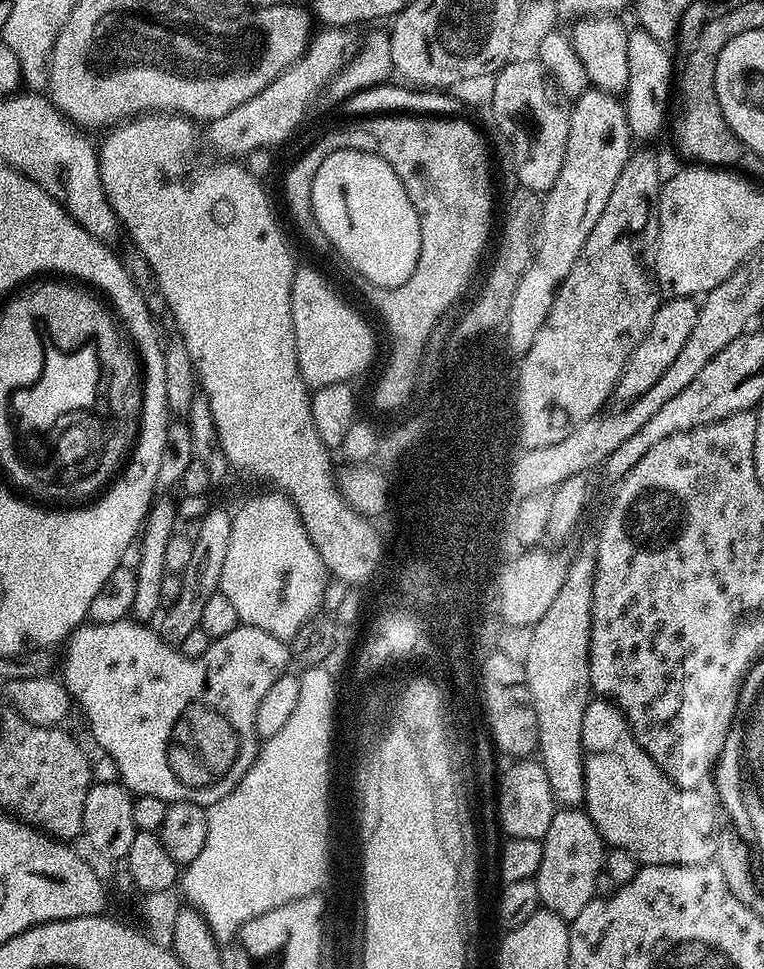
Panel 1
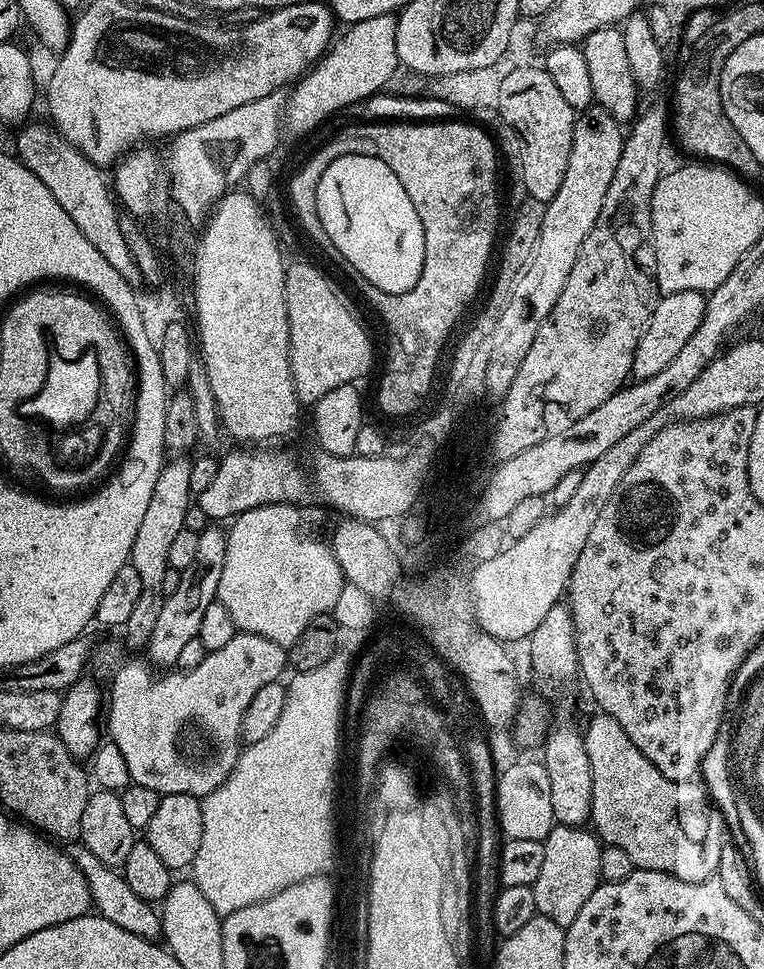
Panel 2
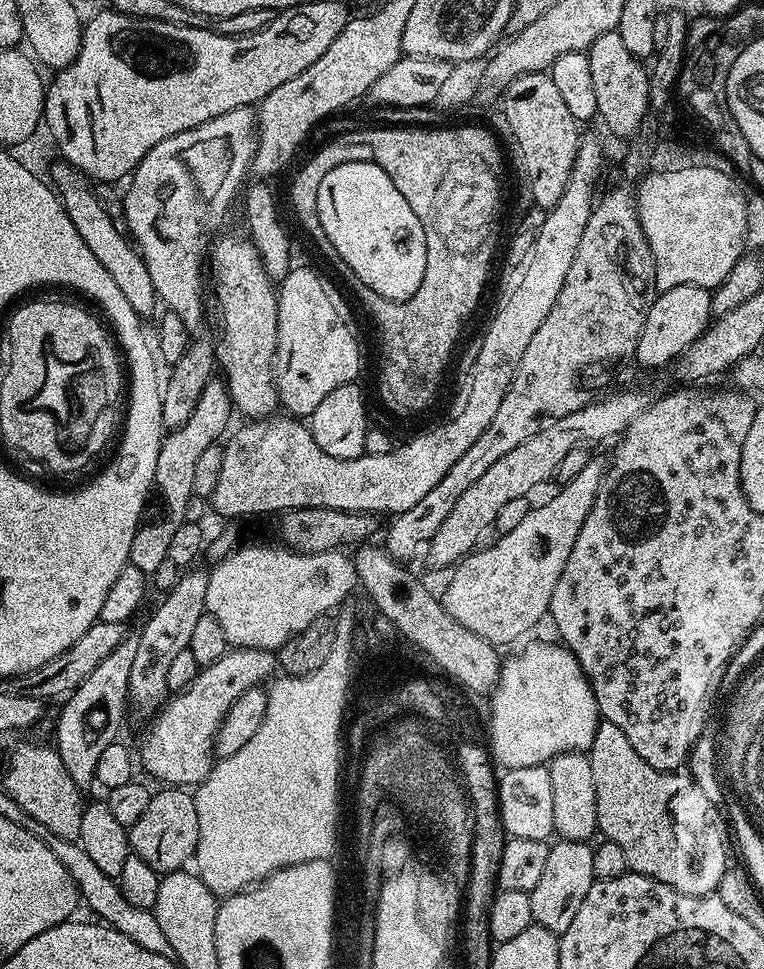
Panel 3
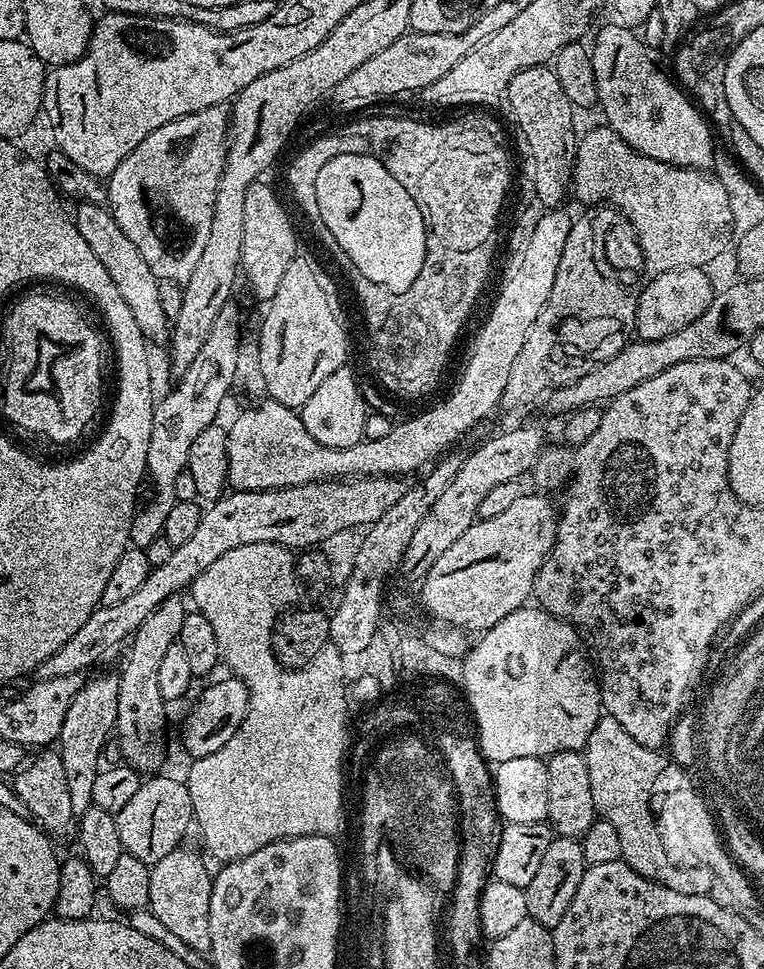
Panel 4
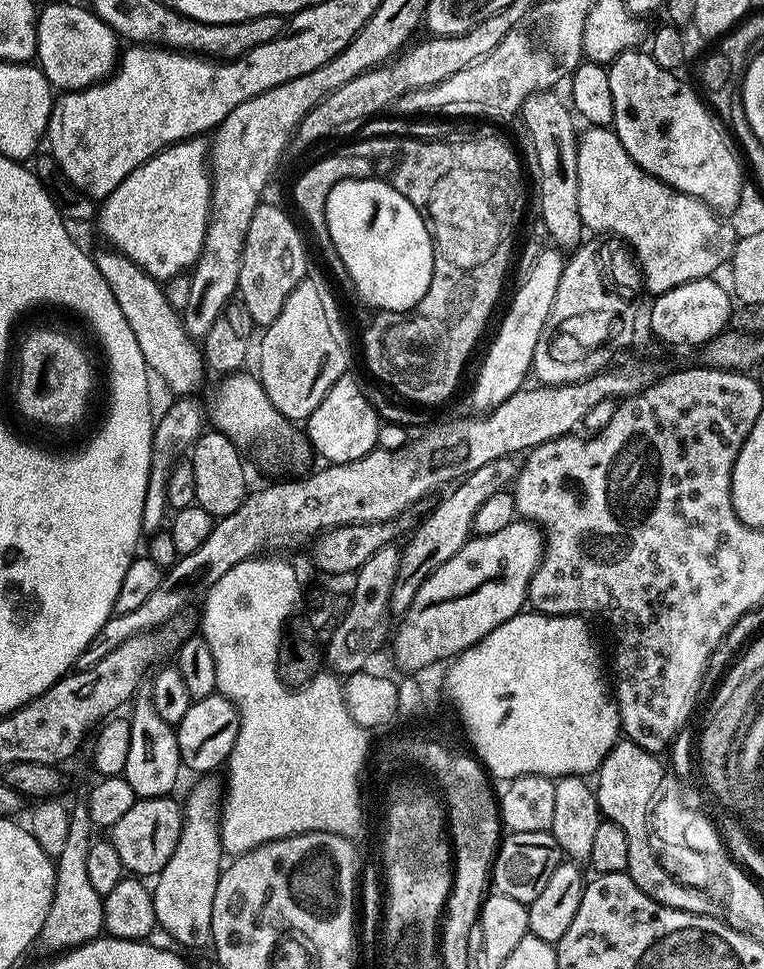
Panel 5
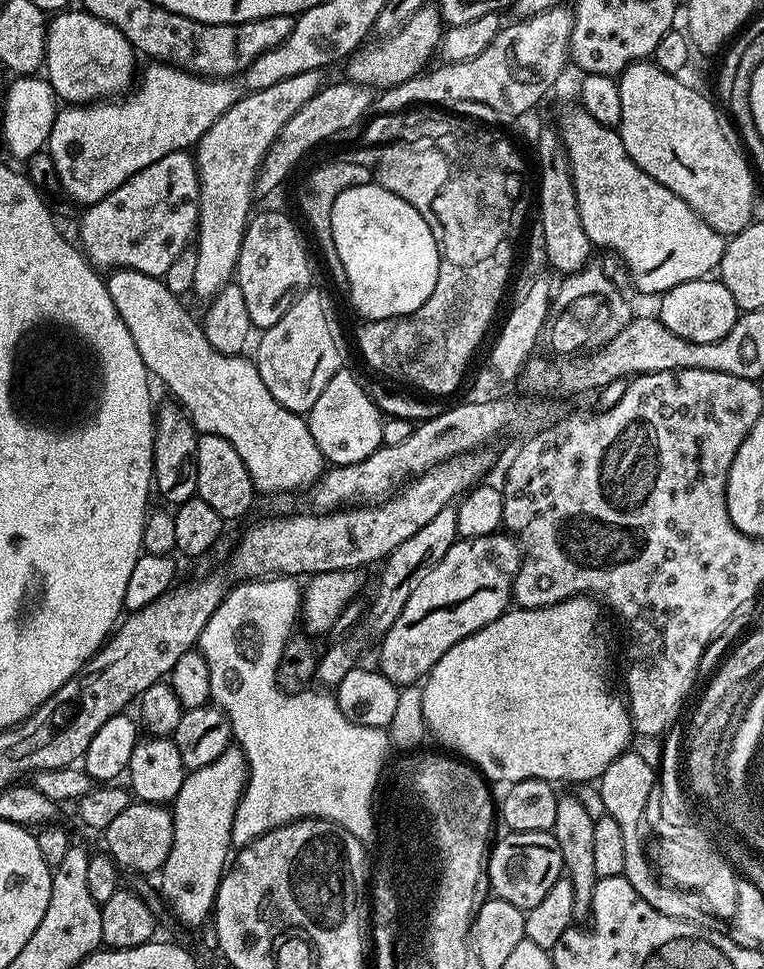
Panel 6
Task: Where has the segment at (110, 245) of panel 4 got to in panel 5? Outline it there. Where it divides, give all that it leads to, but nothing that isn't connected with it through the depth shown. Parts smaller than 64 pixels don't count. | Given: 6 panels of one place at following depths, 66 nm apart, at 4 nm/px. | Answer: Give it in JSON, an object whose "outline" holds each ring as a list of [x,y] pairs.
{"outline":[[[106,250],[95,253],[94,259],[99,273],[105,278],[106,284],[113,291],[126,322],[134,331],[134,338],[146,359],[149,371],[156,373],[164,380],[165,384],[178,396],[188,396],[195,393],[199,386],[206,365],[203,351],[190,337],[185,328],[179,311],[170,306],[166,301],[164,289],[161,283],[124,255],[115,250]]]}

